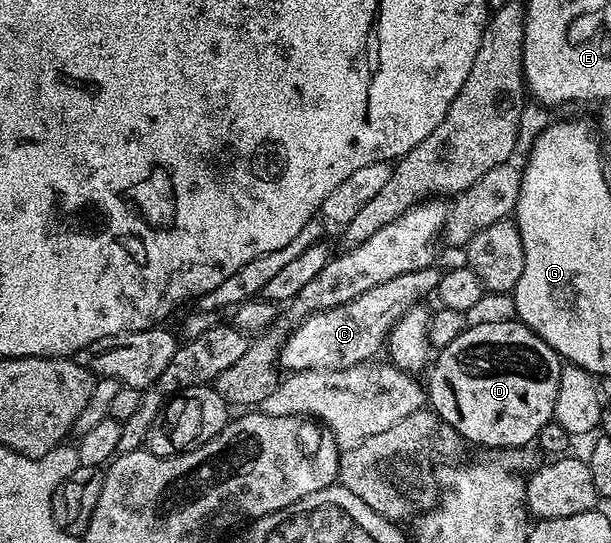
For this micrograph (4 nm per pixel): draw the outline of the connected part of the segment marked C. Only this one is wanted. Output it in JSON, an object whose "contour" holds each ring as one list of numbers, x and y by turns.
{"contour":[[433,266,422,270,410,270,406,274,398,274,398,278,390,278,366,294,358,294,350,302,342,306,327,308,321,312,312,312,299,321,297,328,289,331,284,345,280,347,281,369,288,372,302,370,346,370,355,364,367,364,385,345,393,326,406,315,410,309,417,307,426,296,435,293,440,281,441,269]]}

